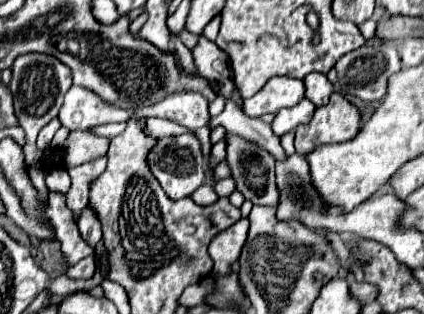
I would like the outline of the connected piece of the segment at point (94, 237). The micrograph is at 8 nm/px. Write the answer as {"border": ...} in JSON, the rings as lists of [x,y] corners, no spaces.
{"border":[[[87,207],[87,209],[81,211],[81,219],[79,219],[77,225],[79,225],[81,237],[95,249],[97,243],[101,241],[101,223],[95,217],[95,213],[91,211],[91,207]]]}

